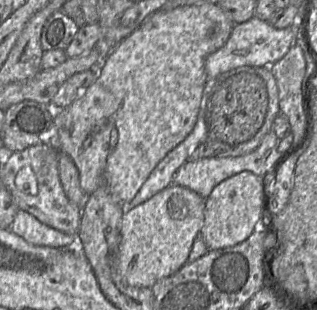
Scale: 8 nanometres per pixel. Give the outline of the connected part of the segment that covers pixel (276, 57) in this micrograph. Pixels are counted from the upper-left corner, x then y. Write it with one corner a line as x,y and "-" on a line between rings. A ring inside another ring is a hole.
255,16
244,23
235,24
227,42
207,57
205,62
207,80
216,79
242,66
260,67
265,64
275,64
286,55
295,42
296,26
276,29
268,21

